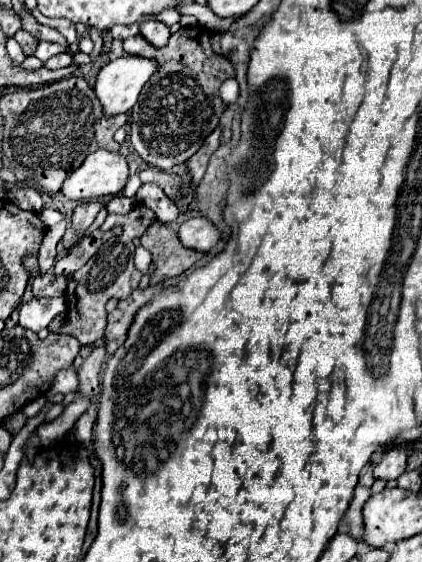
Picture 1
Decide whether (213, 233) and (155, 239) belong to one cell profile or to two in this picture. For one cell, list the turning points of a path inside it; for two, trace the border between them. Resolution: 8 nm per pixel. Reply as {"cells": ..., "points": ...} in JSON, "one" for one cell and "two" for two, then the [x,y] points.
{"cells":"two","points":[[178,230],[178,237],[186,248],[193,249],[193,251],[200,251],[206,253]]}

